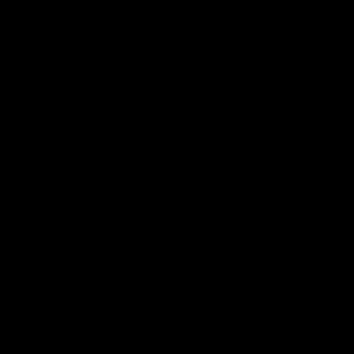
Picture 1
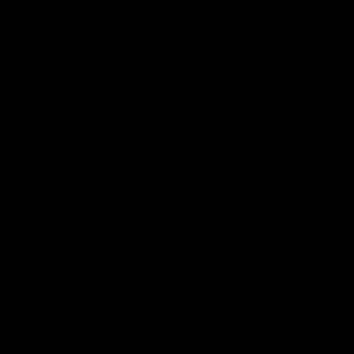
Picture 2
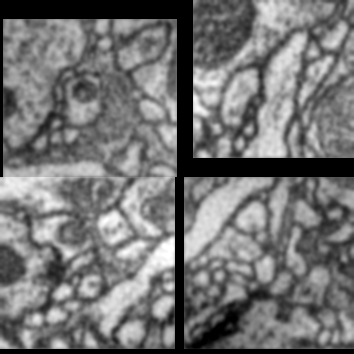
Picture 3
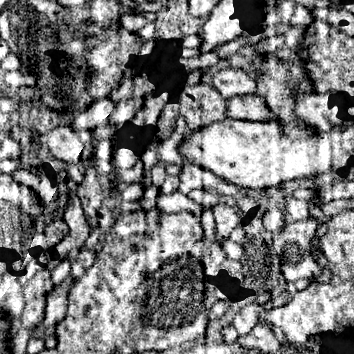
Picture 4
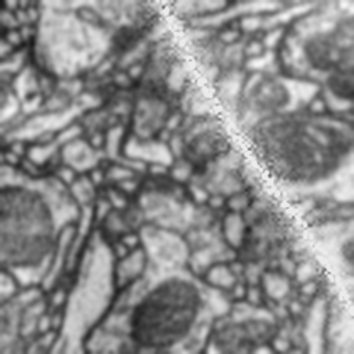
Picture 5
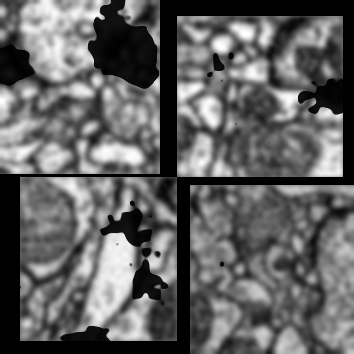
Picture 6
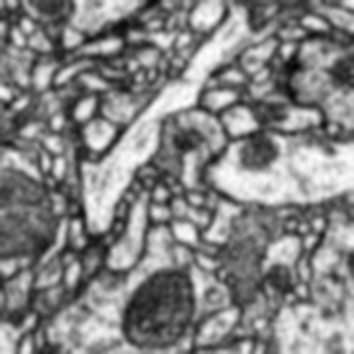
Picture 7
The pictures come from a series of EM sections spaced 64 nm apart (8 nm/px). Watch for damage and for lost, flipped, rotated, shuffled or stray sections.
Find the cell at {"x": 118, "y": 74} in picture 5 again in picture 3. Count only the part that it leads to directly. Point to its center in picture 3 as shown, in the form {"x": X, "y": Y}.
{"x": 232, "y": 244}

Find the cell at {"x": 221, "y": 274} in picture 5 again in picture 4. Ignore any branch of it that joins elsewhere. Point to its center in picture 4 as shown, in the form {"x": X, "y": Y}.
{"x": 207, "y": 219}

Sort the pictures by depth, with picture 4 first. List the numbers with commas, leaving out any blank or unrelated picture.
4, 7, 3, 6, 5

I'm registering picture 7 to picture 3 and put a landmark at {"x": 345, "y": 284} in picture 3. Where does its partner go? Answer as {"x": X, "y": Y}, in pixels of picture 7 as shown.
{"x": 10, "y": 73}

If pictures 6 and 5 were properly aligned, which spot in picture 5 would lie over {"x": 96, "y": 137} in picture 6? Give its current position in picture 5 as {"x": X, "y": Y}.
{"x": 115, "y": 133}

